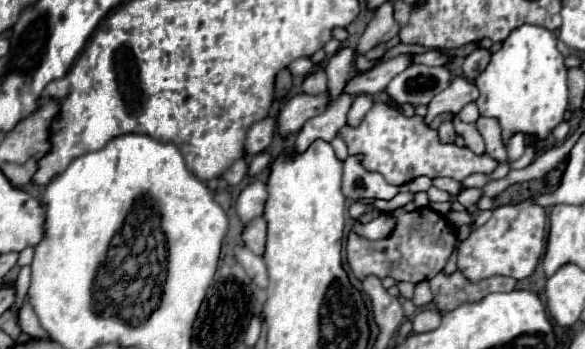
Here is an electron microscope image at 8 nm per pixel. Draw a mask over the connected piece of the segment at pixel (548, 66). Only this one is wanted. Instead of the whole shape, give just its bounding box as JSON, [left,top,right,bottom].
[474,24,568,144]

